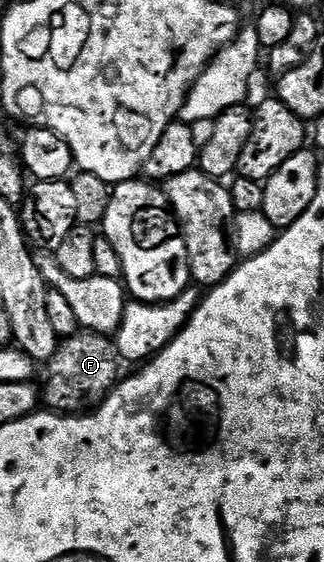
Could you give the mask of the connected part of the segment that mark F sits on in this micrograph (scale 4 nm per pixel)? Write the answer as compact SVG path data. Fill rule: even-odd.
M79 331L59 340L56 355L48 362L51 377L44 385L47 410L63 415L81 415L98 408L120 380L120 356L115 342L105 333Z

